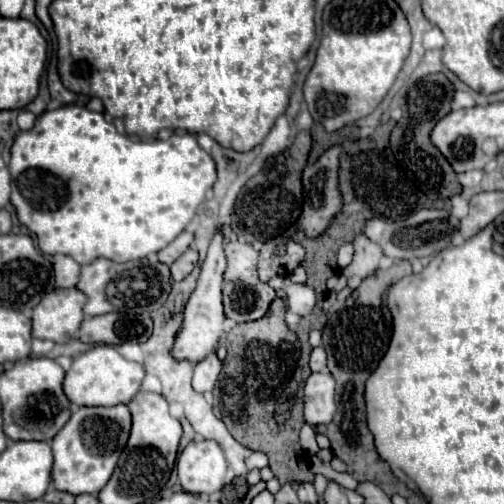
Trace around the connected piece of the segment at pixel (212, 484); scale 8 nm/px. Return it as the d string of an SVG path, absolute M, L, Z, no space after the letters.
M193 440L177 458L177 476L185 492L213 494L223 488L225 456L213 440Z

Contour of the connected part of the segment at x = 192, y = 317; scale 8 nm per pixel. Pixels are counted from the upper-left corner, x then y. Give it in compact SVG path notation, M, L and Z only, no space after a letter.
M215 234L207 258L201 266L201 274L197 278L197 286L185 306L183 322L177 332L177 340L173 344L173 358L175 360L189 360L197 364L197 360L205 360L209 352L217 352L219 340L225 334L225 312L221 302L221 280L225 272L225 254L223 254L223 238L221 234Z

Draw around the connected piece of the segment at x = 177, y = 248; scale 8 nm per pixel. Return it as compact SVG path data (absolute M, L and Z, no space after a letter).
M181 232L169 246L165 246L161 252L157 252L157 258L163 264L171 266L191 244L193 244L193 232Z

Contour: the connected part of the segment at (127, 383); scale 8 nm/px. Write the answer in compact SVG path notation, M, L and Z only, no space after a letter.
M99 344L73 358L73 366L65 374L63 390L77 406L117 406L127 404L139 392L143 374L145 370L141 364L125 360L113 346Z

